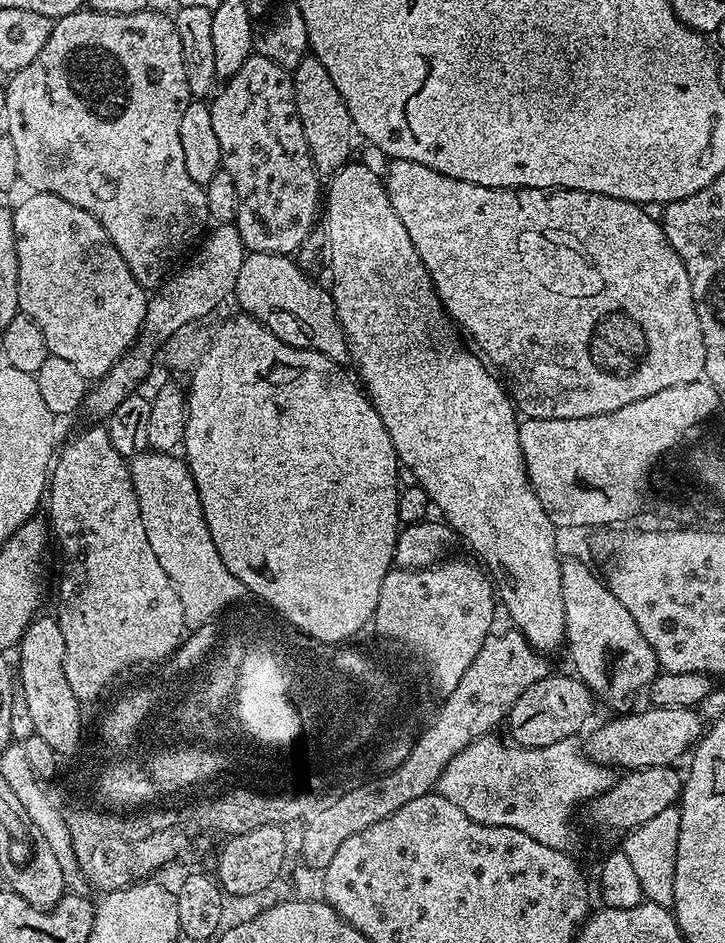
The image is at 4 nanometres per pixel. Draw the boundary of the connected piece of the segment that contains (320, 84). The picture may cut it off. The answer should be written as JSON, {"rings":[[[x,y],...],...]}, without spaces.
{"rings":[[[311,54],[304,56],[302,62],[298,62],[298,66],[291,69],[290,75],[294,86],[294,102],[298,106],[302,130],[310,146],[312,161],[316,164],[316,171],[321,177],[330,178],[343,164],[353,159],[354,129],[350,110],[346,110],[346,102],[342,94],[338,94],[338,86],[334,86],[326,66],[322,66],[322,62],[318,62],[316,56]]]}

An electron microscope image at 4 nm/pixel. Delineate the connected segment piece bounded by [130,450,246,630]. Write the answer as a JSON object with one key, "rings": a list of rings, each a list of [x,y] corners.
{"rings":[[[145,450],[131,457],[130,467],[134,494],[138,494],[138,510],[142,512],[142,526],[146,526],[146,538],[182,602],[185,625],[193,630],[203,624],[212,624],[227,604],[245,595],[246,589],[230,570],[226,570],[226,562],[222,562],[214,538],[210,538],[187,463],[171,452]]]}

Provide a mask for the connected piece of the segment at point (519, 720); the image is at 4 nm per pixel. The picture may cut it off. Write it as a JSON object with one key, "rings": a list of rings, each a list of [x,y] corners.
{"rings":[[[549,674],[542,677],[508,712],[506,717],[506,729],[513,745],[521,748],[545,748],[554,746],[554,742],[571,740],[577,734],[576,731],[588,720],[592,712],[594,697],[592,692],[575,675],[555,676]]]}

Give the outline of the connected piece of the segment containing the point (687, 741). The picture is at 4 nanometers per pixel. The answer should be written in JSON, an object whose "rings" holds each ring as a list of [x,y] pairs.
{"rings":[[[651,706],[645,709],[645,712],[628,710],[623,714],[613,715],[616,716],[613,720],[608,720],[601,728],[594,729],[592,737],[588,744],[586,743],[587,755],[597,764],[613,770],[672,766],[684,751],[687,753],[699,741],[702,735],[702,719],[697,709],[670,710]]]}

